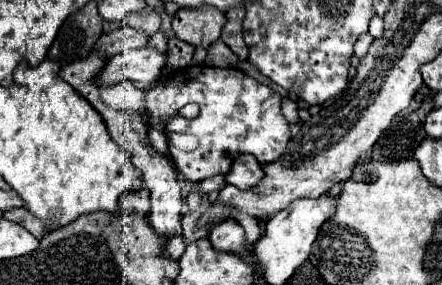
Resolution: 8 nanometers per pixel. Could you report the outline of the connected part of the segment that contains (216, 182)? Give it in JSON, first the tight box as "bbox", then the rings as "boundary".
{"bbox":[199,175,226,193],"boundary":[[[218,175],[206,178],[199,183],[202,192],[209,193],[212,191],[220,191],[226,186],[224,175]]]}

